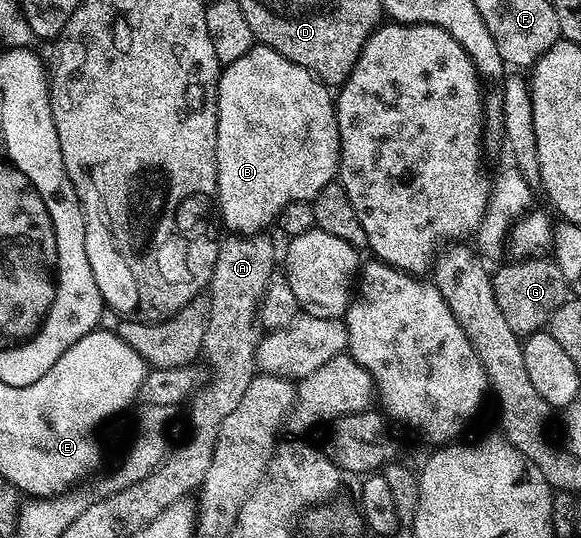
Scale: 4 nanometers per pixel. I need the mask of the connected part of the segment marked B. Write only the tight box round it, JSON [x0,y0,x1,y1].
[215,45,340,236]

